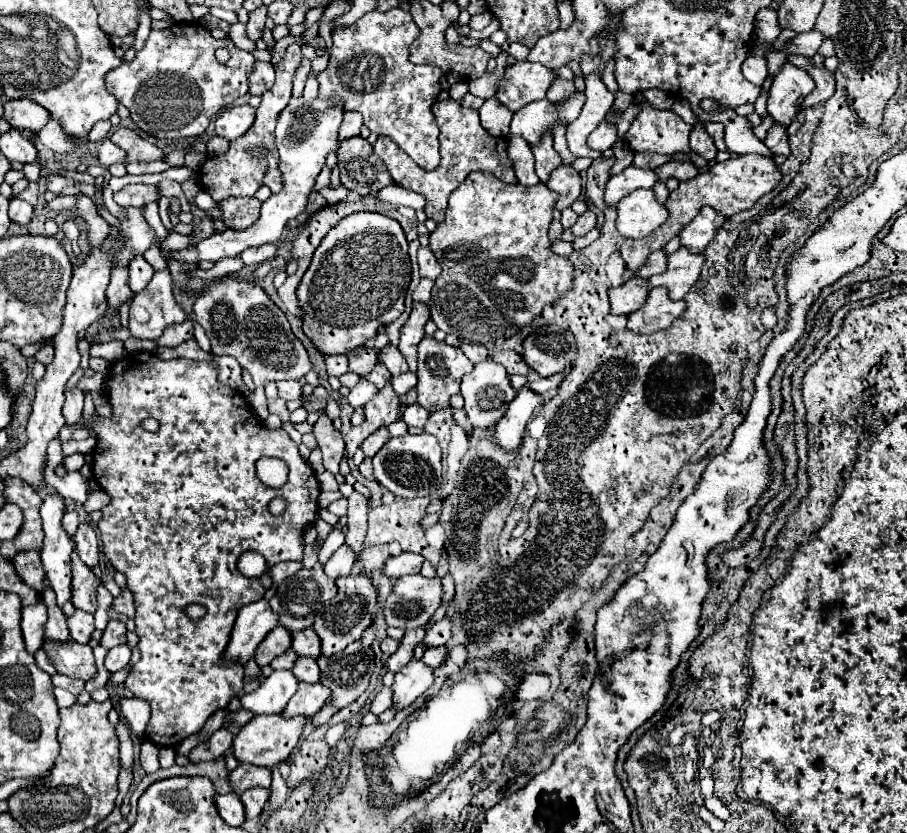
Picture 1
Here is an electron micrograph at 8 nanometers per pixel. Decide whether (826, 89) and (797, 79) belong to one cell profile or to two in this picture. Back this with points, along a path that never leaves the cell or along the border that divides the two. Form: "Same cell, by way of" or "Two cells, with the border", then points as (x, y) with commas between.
Two cells, with the border (789, 63), (804, 69), (815, 82), (815, 88), (812, 90), (812, 93), (802, 101), (803, 109)

